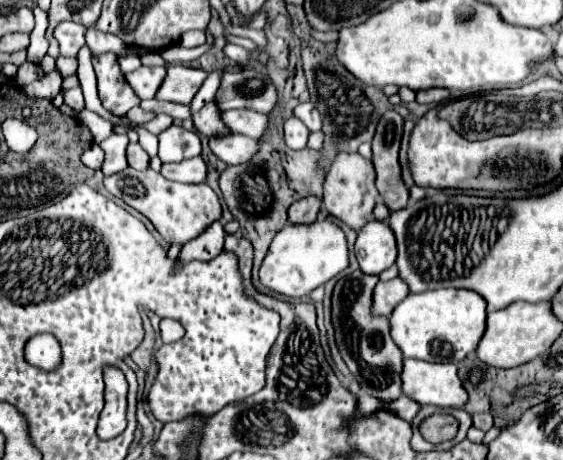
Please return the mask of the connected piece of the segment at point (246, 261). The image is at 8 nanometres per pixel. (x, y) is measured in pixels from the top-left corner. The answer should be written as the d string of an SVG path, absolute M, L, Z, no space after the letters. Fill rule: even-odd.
M226 235L224 251L232 251L238 257L240 275L250 275L250 271L252 271L252 245L244 237Z

